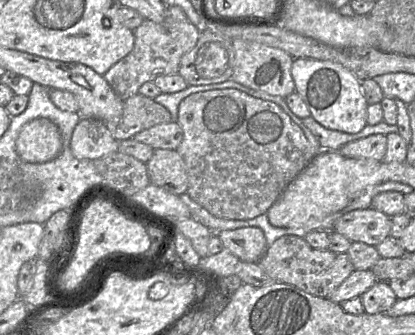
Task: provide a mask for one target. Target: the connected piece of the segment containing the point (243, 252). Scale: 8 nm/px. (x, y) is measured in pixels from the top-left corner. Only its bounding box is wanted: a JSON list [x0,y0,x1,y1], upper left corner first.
[213,227,267,262]

